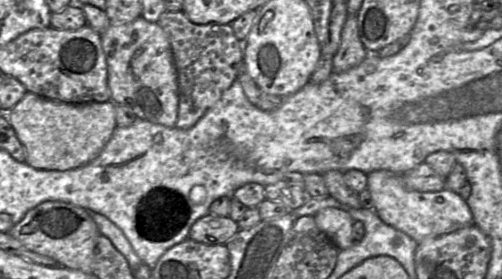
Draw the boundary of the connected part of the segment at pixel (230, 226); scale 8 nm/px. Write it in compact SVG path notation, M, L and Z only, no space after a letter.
M208 213L192 225L188 238L207 245L226 244L239 229L237 222L229 216Z

